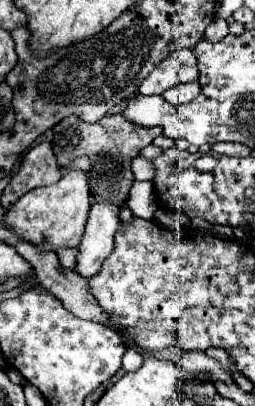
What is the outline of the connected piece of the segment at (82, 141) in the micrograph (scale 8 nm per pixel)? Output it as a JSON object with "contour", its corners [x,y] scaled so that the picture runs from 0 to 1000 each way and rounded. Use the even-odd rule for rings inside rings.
{"contour":[[[275,283],[251,298],[235,298],[212,318],[212,342],[204,342],[204,362],[212,362],[212,382],[227,387],[227,406],[259,411],[275,397],[306,392],[306,387],[345,387],[361,397],[353,416],[353,475],[369,490],[408,490],[431,485],[439,500],[455,500],[455,510],[494,505],[494,485],[502,470],[525,451],[525,431],[518,416],[502,416],[510,406],[455,406],[455,401],[510,401],[525,387],[549,382],[549,372],[588,357],[604,347],[604,337],[620,337],[635,323],[627,313],[541,313],[510,298],[494,298],[478,283],[416,283],[408,293],[376,298],[376,303],[329,303],[306,288]]]}

